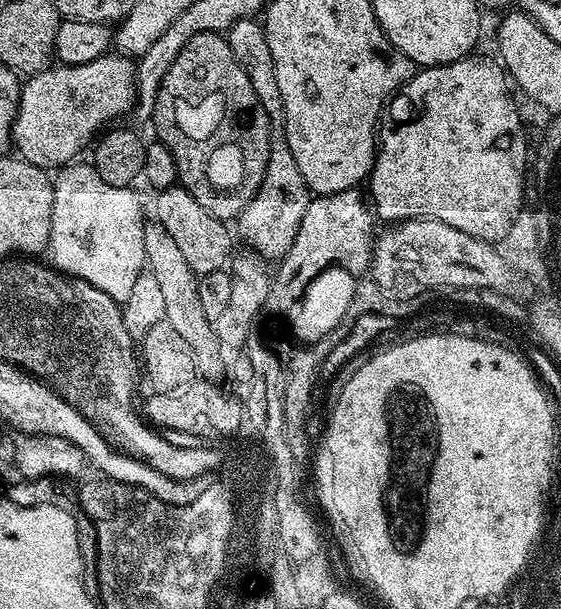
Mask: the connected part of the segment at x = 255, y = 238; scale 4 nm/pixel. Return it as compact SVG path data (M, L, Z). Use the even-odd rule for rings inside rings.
M255 17L242 19L234 23L225 34L229 41L229 49L233 49L237 61L241 61L241 69L245 69L245 74L249 76L249 81L253 84L253 89L271 122L271 152L265 177L261 181L258 193L237 217L239 235L255 254L263 256L267 261L278 261L293 245L293 237L297 237L301 217L305 217L305 209L311 204L313 196L307 190L305 177L301 177L301 169L297 169L297 161L293 161L293 153L289 149L283 124L281 88L277 86L273 53L269 53L269 41L262 22Z

